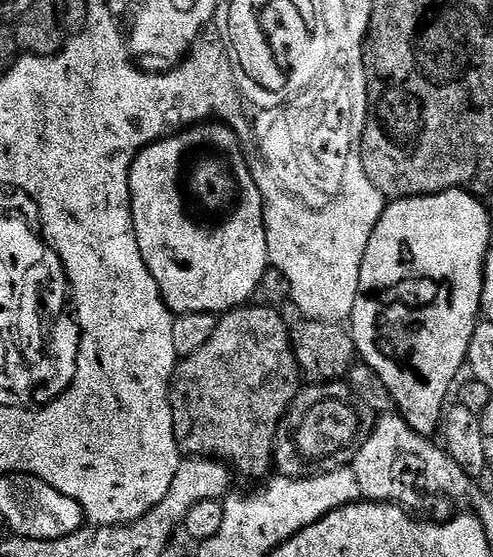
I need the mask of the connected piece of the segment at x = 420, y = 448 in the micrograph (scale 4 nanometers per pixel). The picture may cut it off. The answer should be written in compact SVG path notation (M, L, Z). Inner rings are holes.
M384 413L377 419L380 420L377 421L372 436L369 439L367 436L359 444L350 464L360 486L361 496L373 503L395 503L397 507L403 507L409 513L419 513L436 521L452 518L458 511L456 502L471 493L473 476L467 475L439 442L433 441L427 435L417 433L399 413Z

